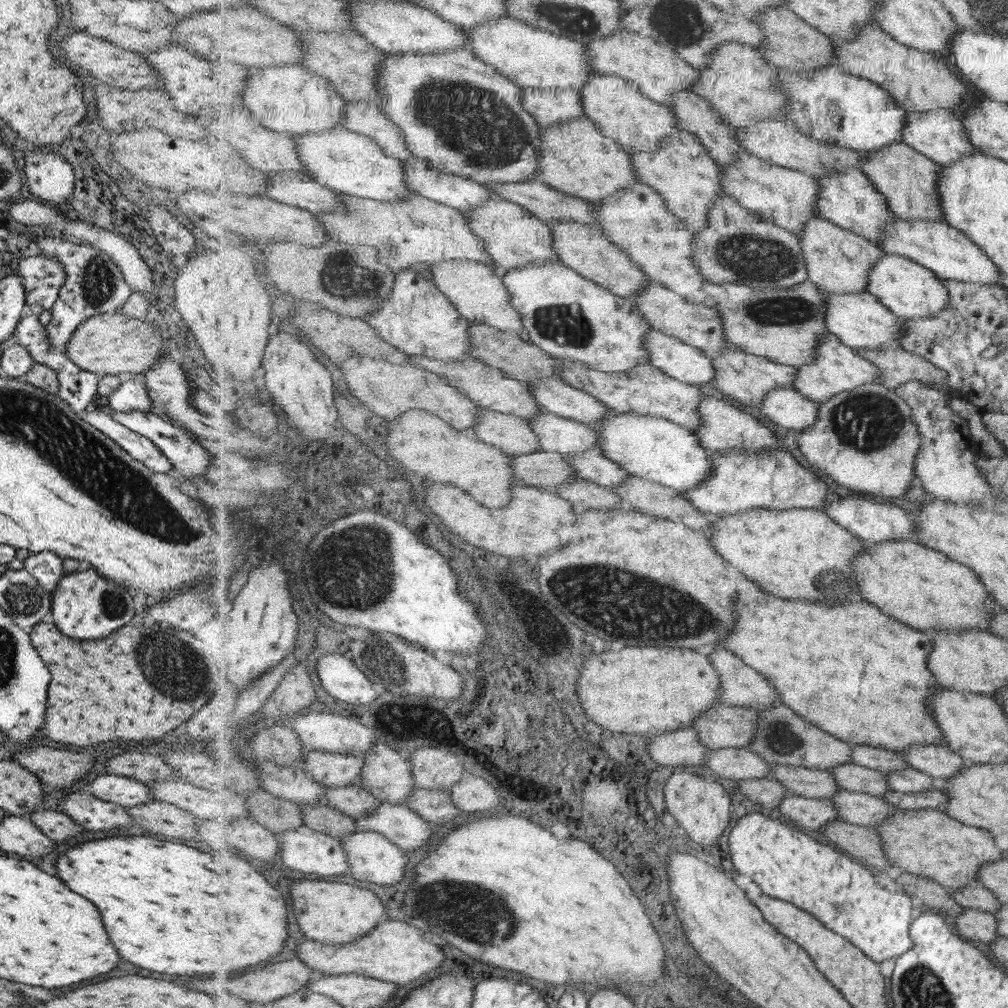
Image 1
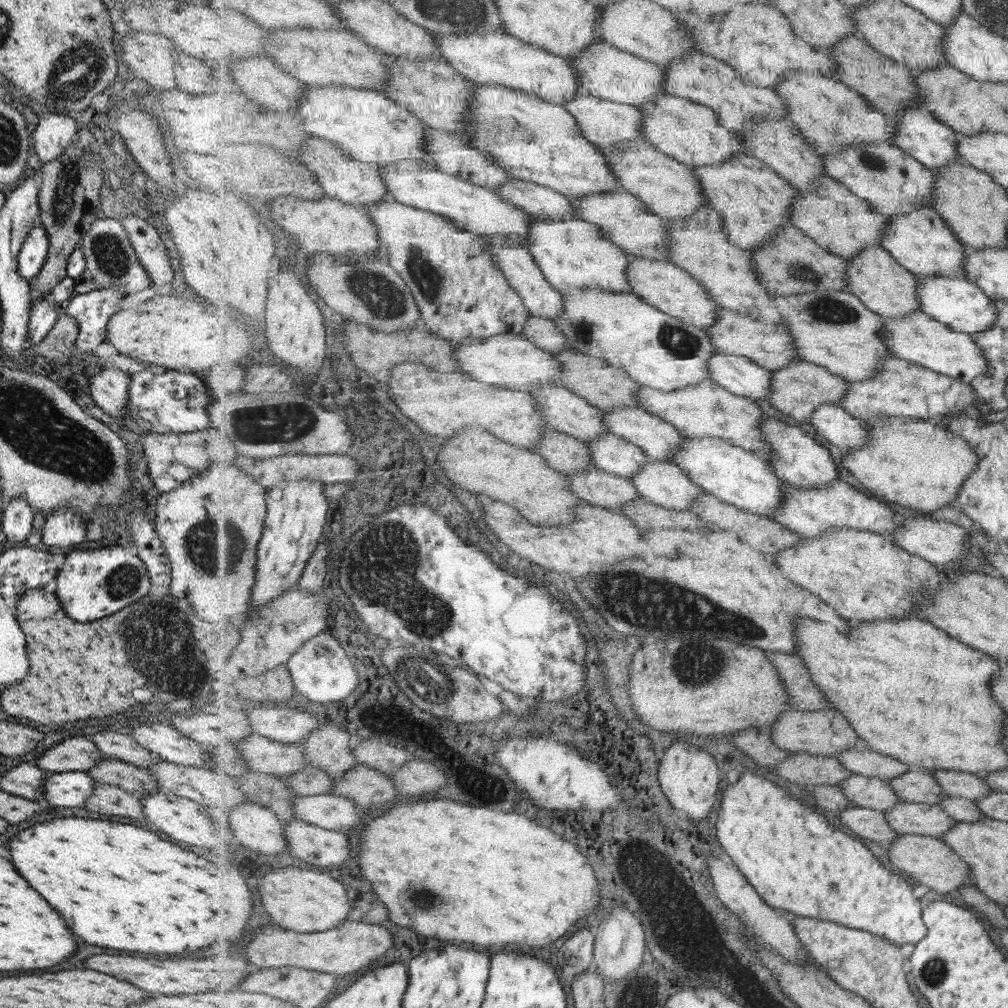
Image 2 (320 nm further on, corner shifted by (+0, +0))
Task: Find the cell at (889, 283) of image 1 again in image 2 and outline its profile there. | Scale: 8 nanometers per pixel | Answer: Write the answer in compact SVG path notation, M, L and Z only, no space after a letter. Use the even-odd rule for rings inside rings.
M936 277L921 279L918 293L920 296L921 310L932 316L935 320L948 324L957 332L975 335L993 328L998 321L998 306L996 300L991 298L975 283L965 277Z

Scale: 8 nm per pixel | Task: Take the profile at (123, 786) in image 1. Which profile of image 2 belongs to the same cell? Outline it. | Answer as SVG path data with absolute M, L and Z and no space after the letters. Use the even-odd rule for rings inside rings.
M83 771L47 772L42 780L42 798L50 808L81 808L95 784Z

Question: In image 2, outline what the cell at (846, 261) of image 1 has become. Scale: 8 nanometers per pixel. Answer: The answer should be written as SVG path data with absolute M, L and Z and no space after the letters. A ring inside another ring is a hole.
M868 246L850 260L848 265L848 288L871 309L882 317L901 318L921 310L918 293L918 277L905 268L888 250L879 246Z

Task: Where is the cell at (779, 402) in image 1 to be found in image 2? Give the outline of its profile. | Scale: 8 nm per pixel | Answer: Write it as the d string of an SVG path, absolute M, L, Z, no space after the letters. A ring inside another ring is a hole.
M824 404L813 415L811 425L817 434L841 449L858 448L870 442L866 421L855 418L841 405Z

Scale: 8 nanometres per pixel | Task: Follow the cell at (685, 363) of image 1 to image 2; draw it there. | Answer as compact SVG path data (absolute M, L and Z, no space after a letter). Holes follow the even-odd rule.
M716 354L709 360L709 368L712 376L711 380L722 384L733 394L751 397L752 399L767 399L772 393L770 390L772 390L774 371L753 362L752 358L739 355Z

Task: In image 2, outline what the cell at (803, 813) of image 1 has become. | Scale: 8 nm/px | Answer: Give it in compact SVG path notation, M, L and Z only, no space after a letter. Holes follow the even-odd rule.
M853 806L839 813L839 820L860 837L889 846L898 839L898 833L888 821L886 811Z

